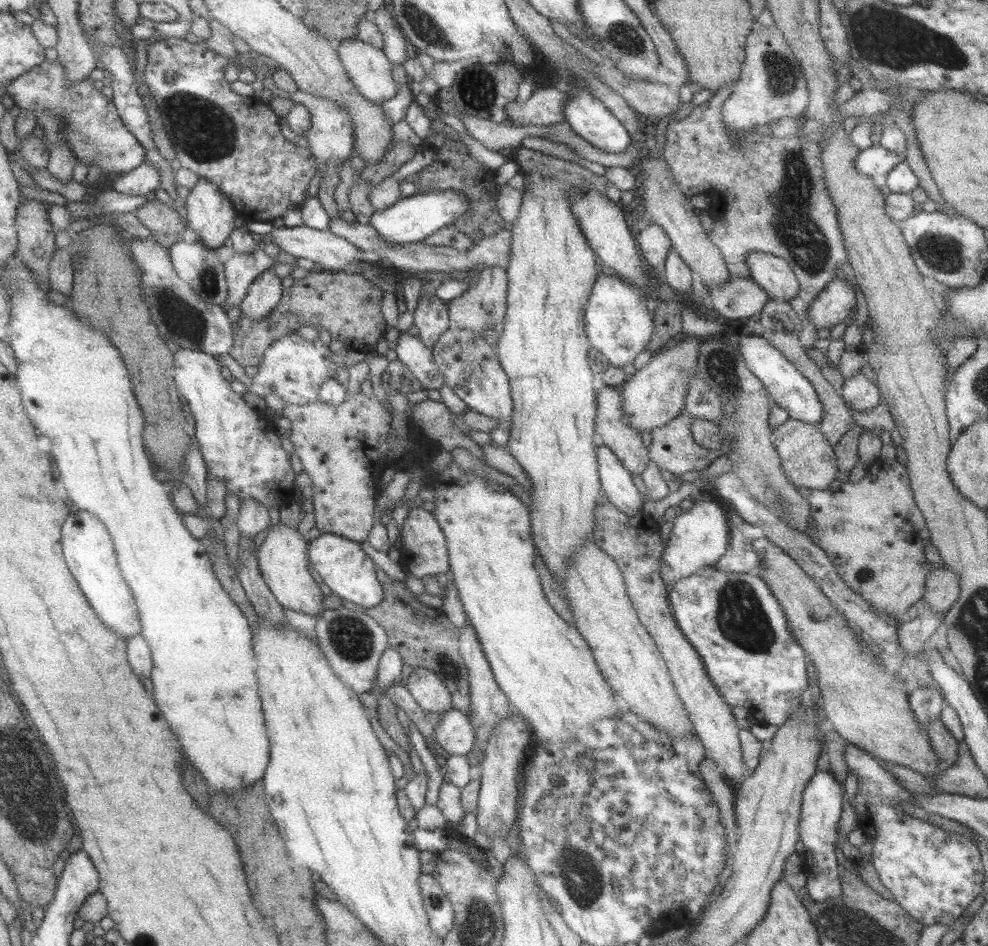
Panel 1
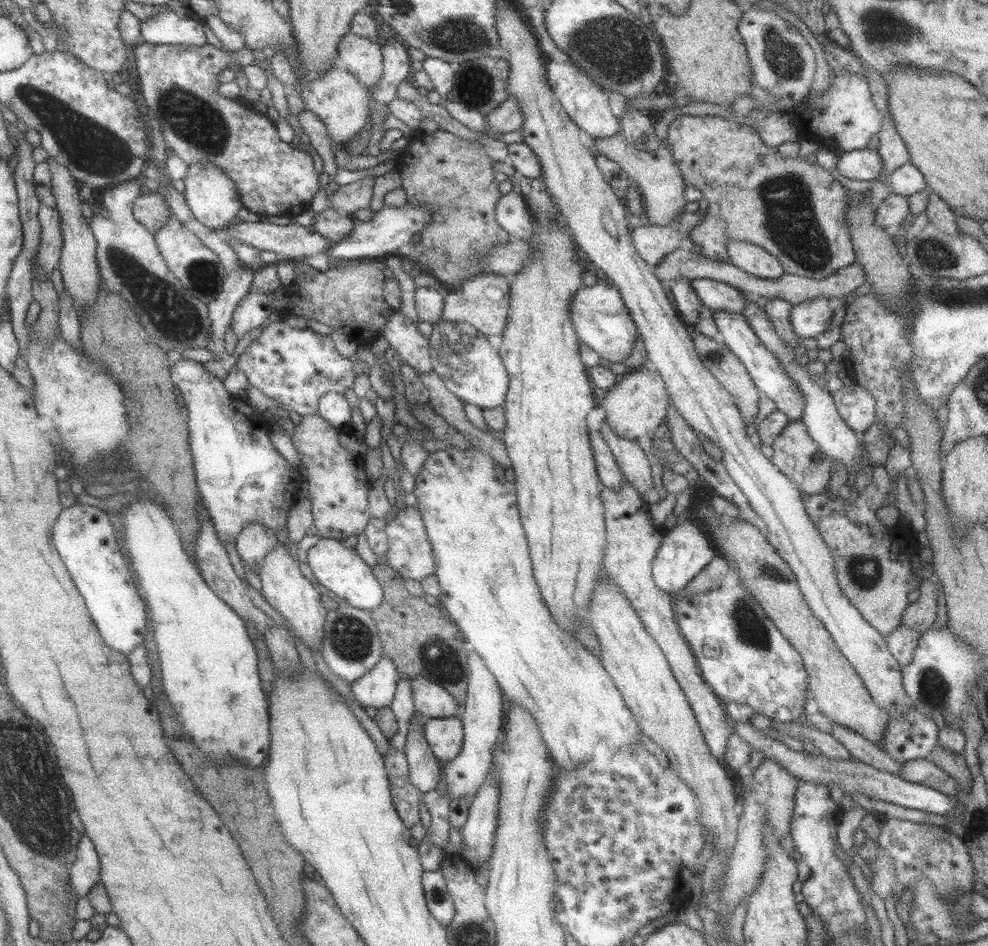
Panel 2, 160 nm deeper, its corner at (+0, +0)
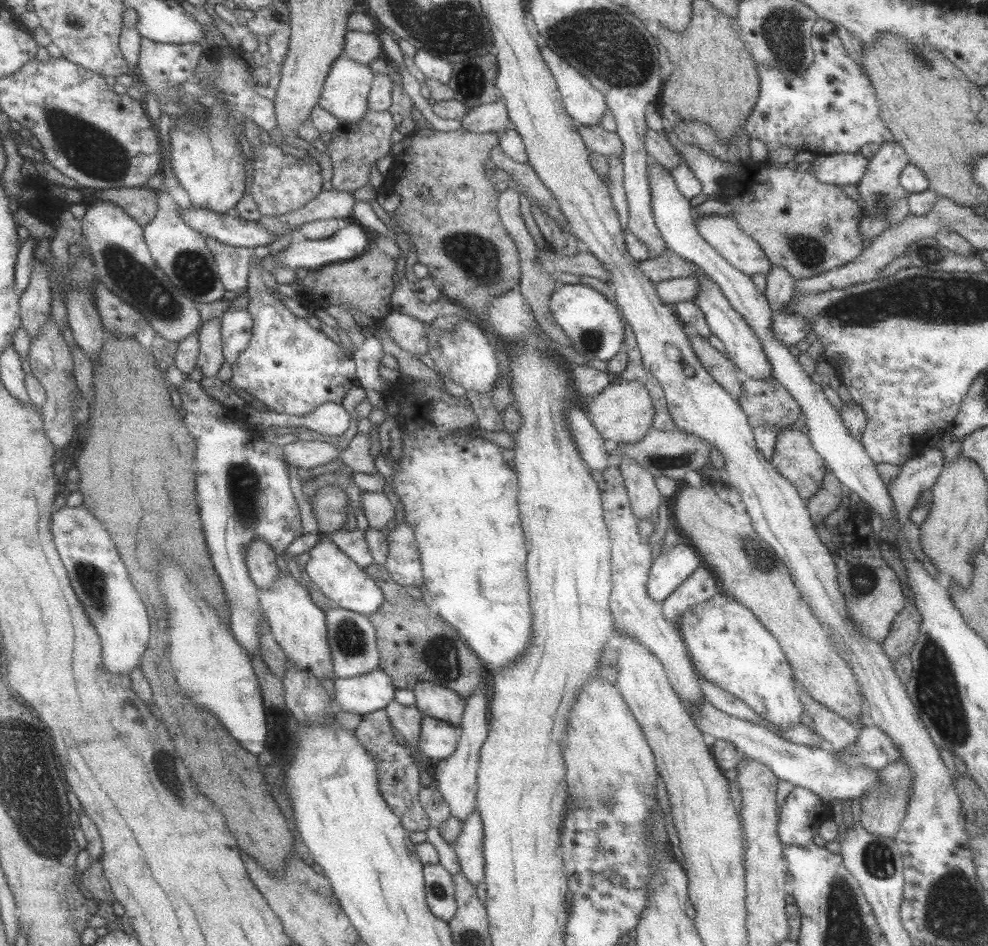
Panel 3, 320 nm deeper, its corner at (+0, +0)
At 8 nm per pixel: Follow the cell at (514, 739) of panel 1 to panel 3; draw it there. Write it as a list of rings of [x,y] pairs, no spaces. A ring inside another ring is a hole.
[[[474,810],[462,823],[461,832],[453,843],[460,871],[474,887],[484,880],[483,833],[479,813]]]

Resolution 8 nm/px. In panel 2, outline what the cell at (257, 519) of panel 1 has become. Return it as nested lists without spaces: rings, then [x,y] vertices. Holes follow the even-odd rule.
[[[257,523],[245,525],[234,540],[237,555],[256,574],[259,573],[265,555],[279,544],[273,531]]]

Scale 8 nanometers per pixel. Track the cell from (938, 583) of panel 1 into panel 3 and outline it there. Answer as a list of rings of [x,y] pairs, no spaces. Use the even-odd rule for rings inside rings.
[[[906,604],[893,619],[889,634],[882,640],[881,649],[887,659],[893,662],[899,657],[909,656],[919,634],[921,622],[916,606]]]

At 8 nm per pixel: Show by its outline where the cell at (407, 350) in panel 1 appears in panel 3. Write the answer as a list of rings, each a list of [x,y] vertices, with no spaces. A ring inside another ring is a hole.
[[[389,314],[383,319],[379,329],[387,331],[390,337],[407,352],[417,357],[428,352],[428,340],[423,324],[408,315]]]

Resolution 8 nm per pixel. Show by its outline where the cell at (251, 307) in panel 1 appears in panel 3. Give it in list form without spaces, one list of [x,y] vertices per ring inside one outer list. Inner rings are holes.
[[[246,308],[223,313],[220,325],[222,357],[225,364],[233,364],[248,345],[253,321]]]

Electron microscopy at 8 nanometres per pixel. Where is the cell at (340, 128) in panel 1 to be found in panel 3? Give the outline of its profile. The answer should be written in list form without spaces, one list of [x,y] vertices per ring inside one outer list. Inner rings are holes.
[[[341,55],[335,59],[323,82],[323,89],[317,106],[323,108],[325,112],[333,114],[340,123],[357,122],[367,112],[368,92],[371,89],[374,76],[375,74],[371,72],[368,66],[353,62],[353,60]]]

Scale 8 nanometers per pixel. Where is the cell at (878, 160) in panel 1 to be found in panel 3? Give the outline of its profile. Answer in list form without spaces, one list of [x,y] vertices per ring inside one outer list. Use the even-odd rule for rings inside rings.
[[[847,152],[816,154],[815,159],[810,162],[815,179],[823,184],[831,185],[856,185],[860,183],[868,160],[861,153],[849,154]]]

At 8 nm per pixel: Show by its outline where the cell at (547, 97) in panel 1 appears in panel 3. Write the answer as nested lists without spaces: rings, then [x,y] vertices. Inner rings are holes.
[[[502,99],[470,108],[460,122],[464,131],[477,134],[484,132],[501,134],[507,130],[507,125],[510,125]]]

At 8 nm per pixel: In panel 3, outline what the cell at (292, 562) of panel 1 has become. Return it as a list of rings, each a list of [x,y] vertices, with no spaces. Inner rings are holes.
[[[277,572],[277,581],[273,583],[271,589],[265,591],[256,590],[260,607],[263,610],[264,618],[273,635],[273,640],[279,645],[283,652],[284,658],[293,663],[299,670],[305,670],[311,675],[319,678],[334,679],[334,668],[331,660],[330,649],[326,637],[326,620],[324,611],[319,609],[309,598],[308,590],[302,588],[289,574],[284,576],[283,573]]]

